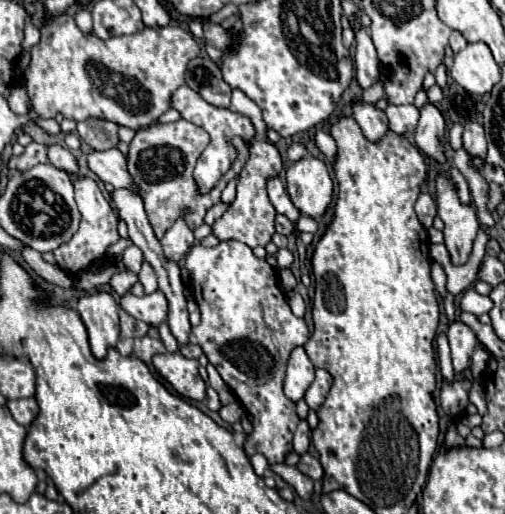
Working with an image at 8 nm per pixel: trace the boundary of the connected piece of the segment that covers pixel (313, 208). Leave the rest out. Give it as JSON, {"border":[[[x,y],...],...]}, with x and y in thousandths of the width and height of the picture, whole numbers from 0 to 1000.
{"border":[[[606,305],[566,333],[566,372],[598,418],[630,426],[657,391],[661,360],[646,321],[634,309]]]}

